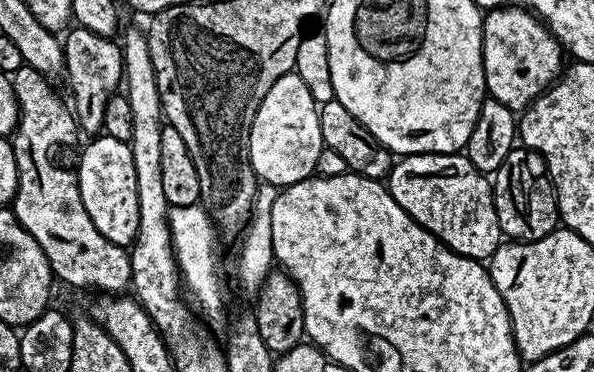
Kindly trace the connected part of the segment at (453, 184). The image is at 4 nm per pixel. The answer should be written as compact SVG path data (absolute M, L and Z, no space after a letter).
M466 154L402 156L387 174L385 186L393 201L397 201L397 205L401 205L401 209L405 209L405 213L409 213L413 221L417 221L417 225L436 235L448 249L459 255L480 261L490 260L504 238L503 230L497 221L492 180L475 168L467 160Z

